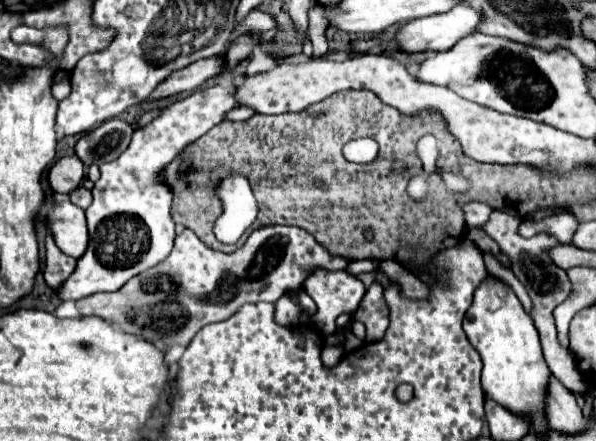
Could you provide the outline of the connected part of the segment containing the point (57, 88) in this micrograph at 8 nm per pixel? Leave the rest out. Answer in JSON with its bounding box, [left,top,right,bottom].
[51,76,71,102]

